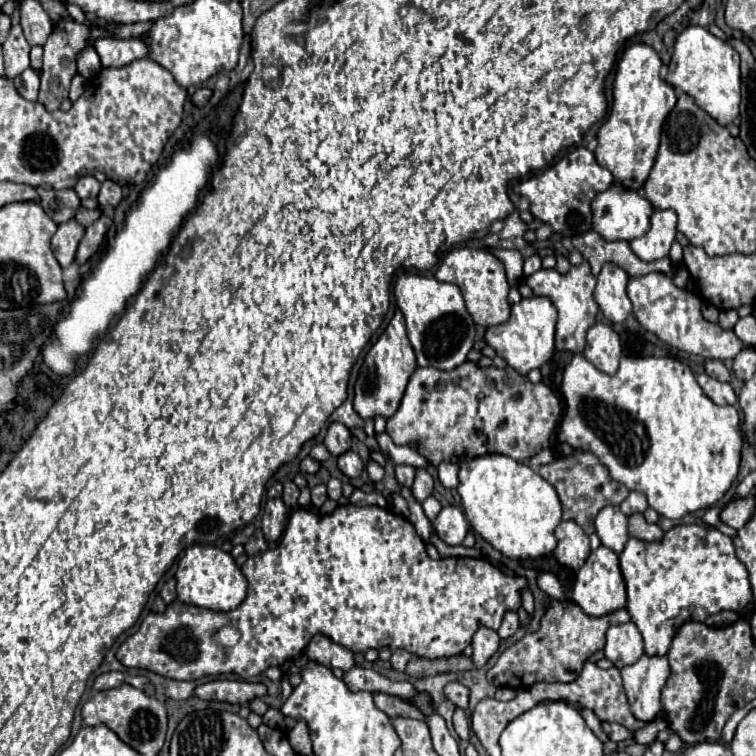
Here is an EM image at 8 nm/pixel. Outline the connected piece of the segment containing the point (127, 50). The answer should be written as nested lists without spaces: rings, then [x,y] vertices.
[[[97,38],[95,40],[95,50],[101,56],[101,64],[103,68],[119,68],[119,66],[127,66],[129,62],[137,60],[137,58],[145,58],[147,56],[147,46],[139,40],[117,40],[117,38]]]

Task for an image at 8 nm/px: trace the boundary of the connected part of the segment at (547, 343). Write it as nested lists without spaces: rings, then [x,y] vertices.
[[[531,296],[523,298],[519,304],[511,306],[511,316],[505,324],[487,328],[485,340],[489,346],[495,348],[499,356],[507,360],[511,368],[517,368],[523,376],[533,370],[541,368],[555,350],[555,322],[557,322],[557,308],[553,308],[553,302],[545,296]]]

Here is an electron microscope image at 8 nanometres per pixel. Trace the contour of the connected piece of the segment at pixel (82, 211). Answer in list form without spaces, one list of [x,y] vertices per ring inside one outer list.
[[[79,208],[77,210],[77,214],[75,214],[75,220],[81,224],[81,226],[89,226],[89,224],[93,224],[97,218],[101,216],[101,212],[99,210],[87,210],[87,208]]]

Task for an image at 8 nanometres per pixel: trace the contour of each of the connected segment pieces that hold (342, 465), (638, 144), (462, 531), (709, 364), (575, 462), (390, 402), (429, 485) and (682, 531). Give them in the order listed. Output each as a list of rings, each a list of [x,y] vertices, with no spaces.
[[[345,452],[339,456],[339,470],[349,476],[349,478],[357,478],[361,472],[363,472],[363,460],[355,454],[355,452]]]
[[[631,44],[617,64],[611,90],[613,106],[597,132],[599,140],[599,146],[595,150],[597,162],[605,166],[615,176],[617,182],[633,190],[643,188],[657,156],[661,126],[677,102],[675,88],[661,80],[659,72],[661,72],[659,54],[649,44]]]
[[[445,506],[439,516],[433,520],[437,536],[449,544],[449,546],[459,546],[469,532],[469,524],[465,520],[465,514],[461,508],[455,506]]]
[[[707,360],[705,362],[705,372],[711,378],[717,378],[721,382],[729,382],[731,380],[731,374],[729,374],[729,370],[725,368],[725,364],[721,360]]]
[[[583,452],[583,462],[579,458],[559,458],[551,464],[541,466],[539,474],[557,490],[563,506],[563,520],[577,522],[587,534],[595,532],[593,520],[601,508],[621,504],[629,494],[629,490],[623,484],[615,482],[609,476],[607,468],[601,468],[601,464],[597,464],[597,458],[589,452]]]
[[[397,310],[393,320],[389,322],[389,326],[385,328],[385,332],[379,336],[379,340],[371,346],[371,350],[365,356],[365,362],[361,366],[361,372],[359,372],[359,378],[355,384],[355,400],[353,400],[355,412],[361,418],[375,418],[375,416],[389,418],[389,416],[393,416],[399,408],[401,396],[403,396],[409,376],[413,374],[415,368],[417,368],[417,362],[415,362],[413,346],[407,338],[405,318]]]
[[[419,470],[417,472],[417,476],[415,476],[415,482],[413,482],[413,486],[411,486],[411,492],[413,492],[413,498],[417,500],[417,502],[423,502],[423,500],[427,500],[429,496],[431,496],[431,492],[433,492],[433,478],[431,478],[431,474],[427,472],[427,470]]]
[[[681,524],[671,528],[667,532],[667,540],[661,540],[661,542],[643,542],[637,538],[629,538],[625,544],[625,550],[619,554],[619,566],[627,586],[627,612],[631,614],[631,620],[637,624],[639,632],[643,634],[645,654],[649,656],[667,654],[673,632],[685,620],[705,622],[707,616],[717,614],[721,610],[741,612],[753,600],[749,572],[745,564],[737,560],[731,538],[721,534],[717,528]]]

